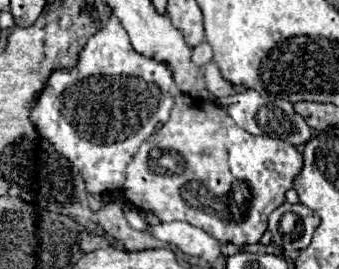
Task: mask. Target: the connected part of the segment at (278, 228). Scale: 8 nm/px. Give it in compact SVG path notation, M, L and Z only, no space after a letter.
M283 202L269 214L269 230L273 234L273 242L285 252L307 248L319 222L321 218L303 204Z

